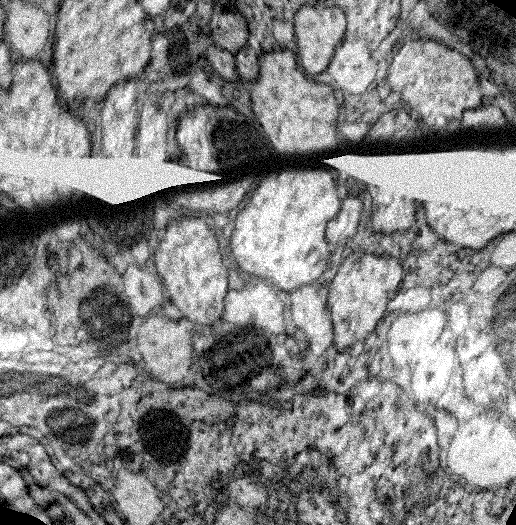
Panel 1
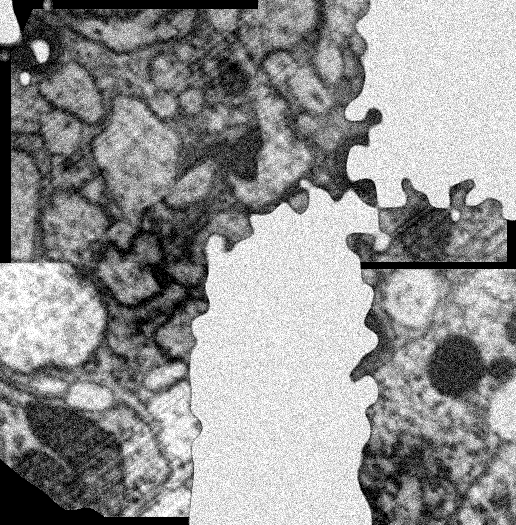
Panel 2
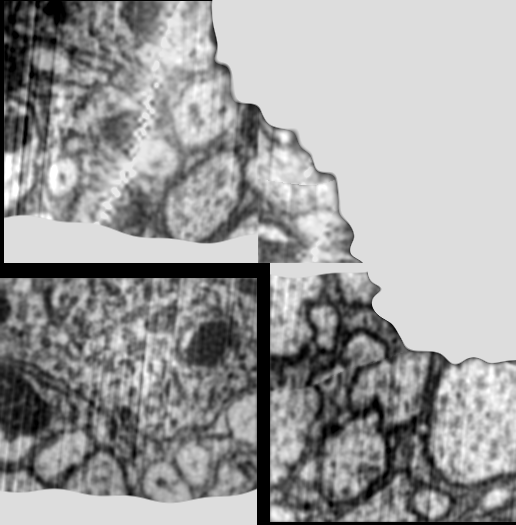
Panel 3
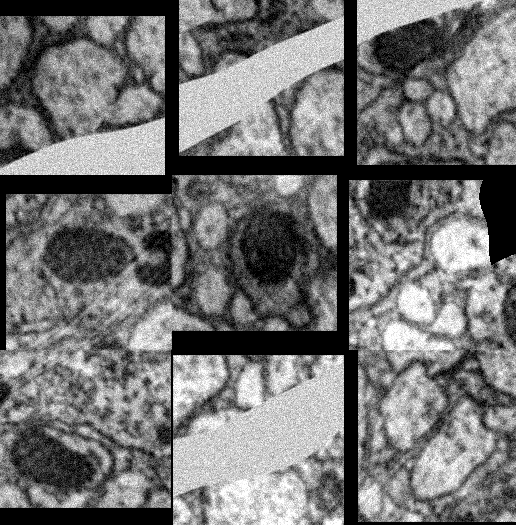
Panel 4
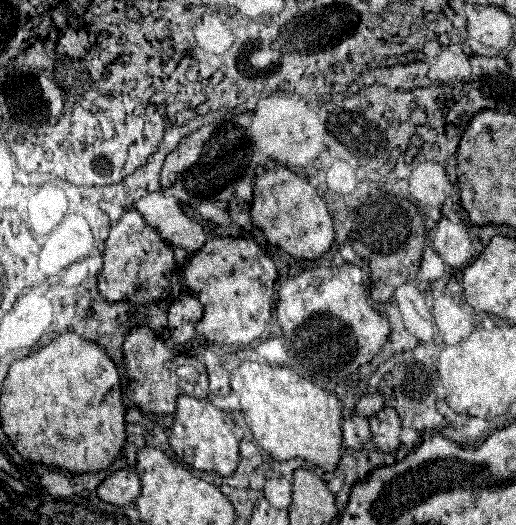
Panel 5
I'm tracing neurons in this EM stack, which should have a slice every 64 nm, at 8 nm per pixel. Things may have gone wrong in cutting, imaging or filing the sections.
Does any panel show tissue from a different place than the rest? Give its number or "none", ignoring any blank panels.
none

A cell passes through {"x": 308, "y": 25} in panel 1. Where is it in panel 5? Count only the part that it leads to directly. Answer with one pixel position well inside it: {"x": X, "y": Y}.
{"x": 312, "y": 505}

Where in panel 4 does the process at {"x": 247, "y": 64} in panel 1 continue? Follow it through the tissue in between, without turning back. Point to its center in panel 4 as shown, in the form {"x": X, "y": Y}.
{"x": 441, "y": 107}

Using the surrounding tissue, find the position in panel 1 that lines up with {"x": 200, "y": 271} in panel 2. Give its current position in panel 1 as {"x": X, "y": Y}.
{"x": 329, "y": 237}

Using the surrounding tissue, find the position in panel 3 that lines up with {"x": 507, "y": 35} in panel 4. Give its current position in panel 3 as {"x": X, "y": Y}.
{"x": 288, "y": 402}

